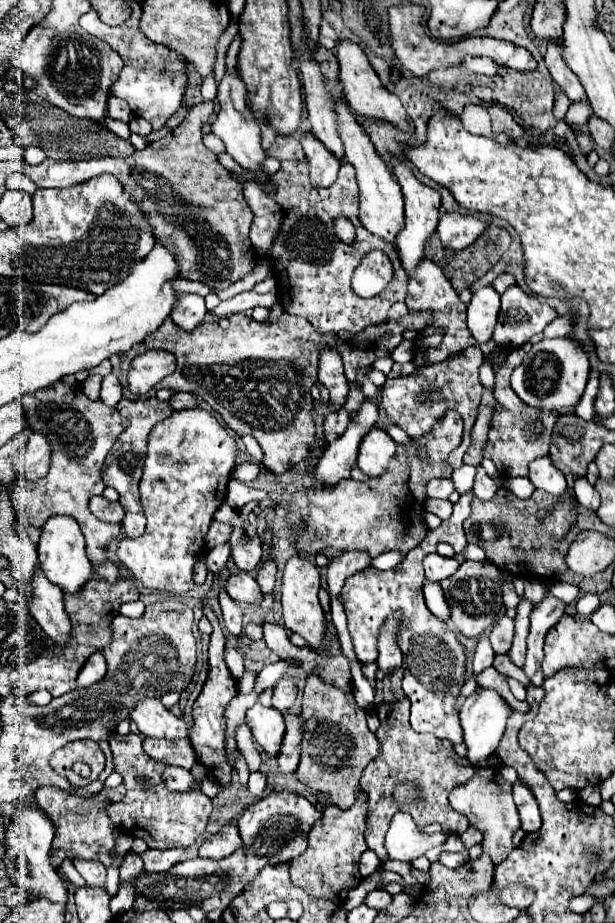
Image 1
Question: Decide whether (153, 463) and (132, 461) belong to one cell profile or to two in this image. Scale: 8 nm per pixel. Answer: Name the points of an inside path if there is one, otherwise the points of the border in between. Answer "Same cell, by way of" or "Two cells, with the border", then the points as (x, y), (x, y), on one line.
Two cells, with the border (146, 518), (140, 500), (139, 483), (143, 472), (147, 443), (154, 426), (164, 420), (164, 418), (169, 418), (172, 412)

